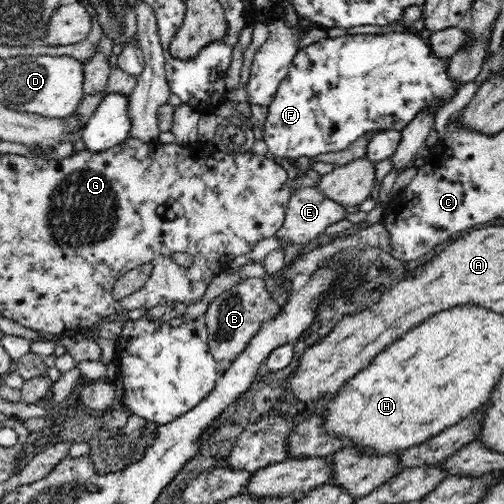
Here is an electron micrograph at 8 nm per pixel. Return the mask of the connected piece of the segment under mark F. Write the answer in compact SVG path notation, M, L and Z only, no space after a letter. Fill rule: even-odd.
M396 32L376 33L376 34L357 34L350 35L345 33L340 37L325 37L318 42L314 42L308 46L300 48L293 58L292 64L289 66L288 74L276 91L274 100L268 105L268 115L262 130L263 139L268 144L269 153L271 155L280 156L280 158L294 159L300 156L318 156L330 152L339 152L346 150L354 141L358 140L366 133L378 133L386 130L396 130L402 132L410 122L414 122L414 118L418 114L436 114L438 110L446 103L450 102L458 93L462 84L455 84L455 80L447 71L447 60L438 58L431 49L429 39L424 39L416 32Z

